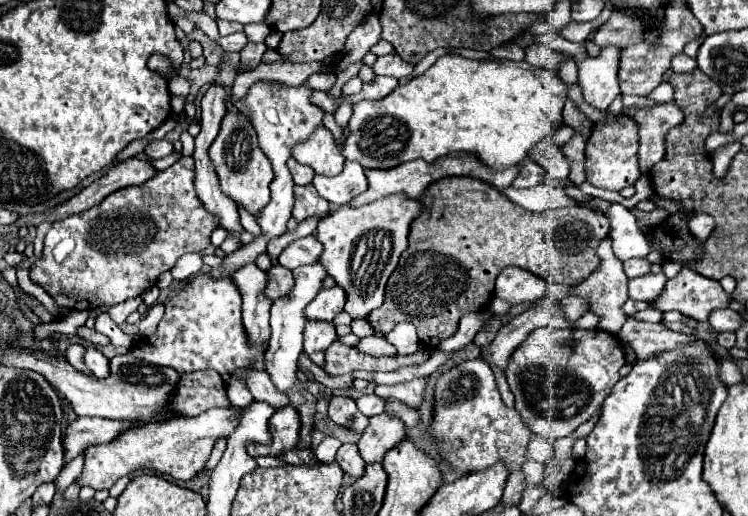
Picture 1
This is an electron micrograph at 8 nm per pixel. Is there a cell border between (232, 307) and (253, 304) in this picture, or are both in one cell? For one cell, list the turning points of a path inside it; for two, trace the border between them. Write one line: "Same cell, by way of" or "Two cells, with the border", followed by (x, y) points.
Two cells, with the border (233, 281), (239, 288), (243, 300), (242, 322), (244, 328), (247, 329), (247, 337), (252, 344), (266, 348)

